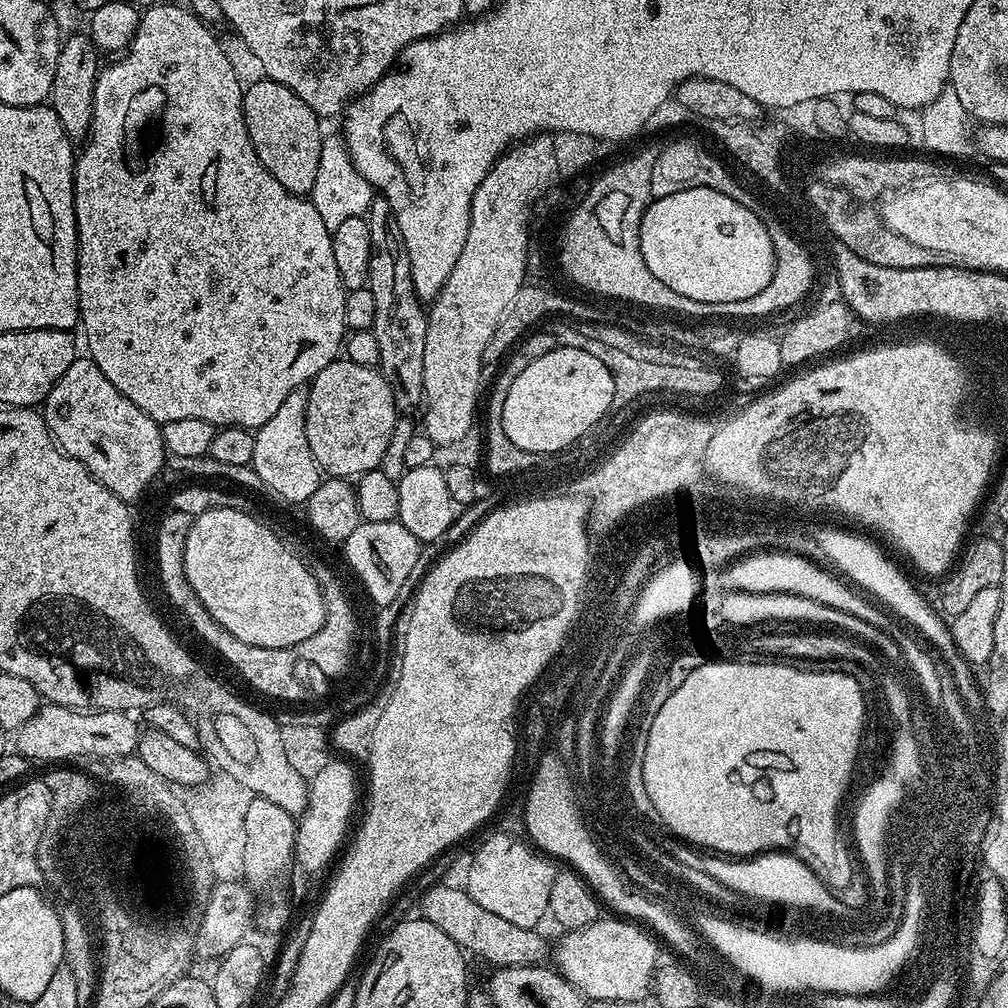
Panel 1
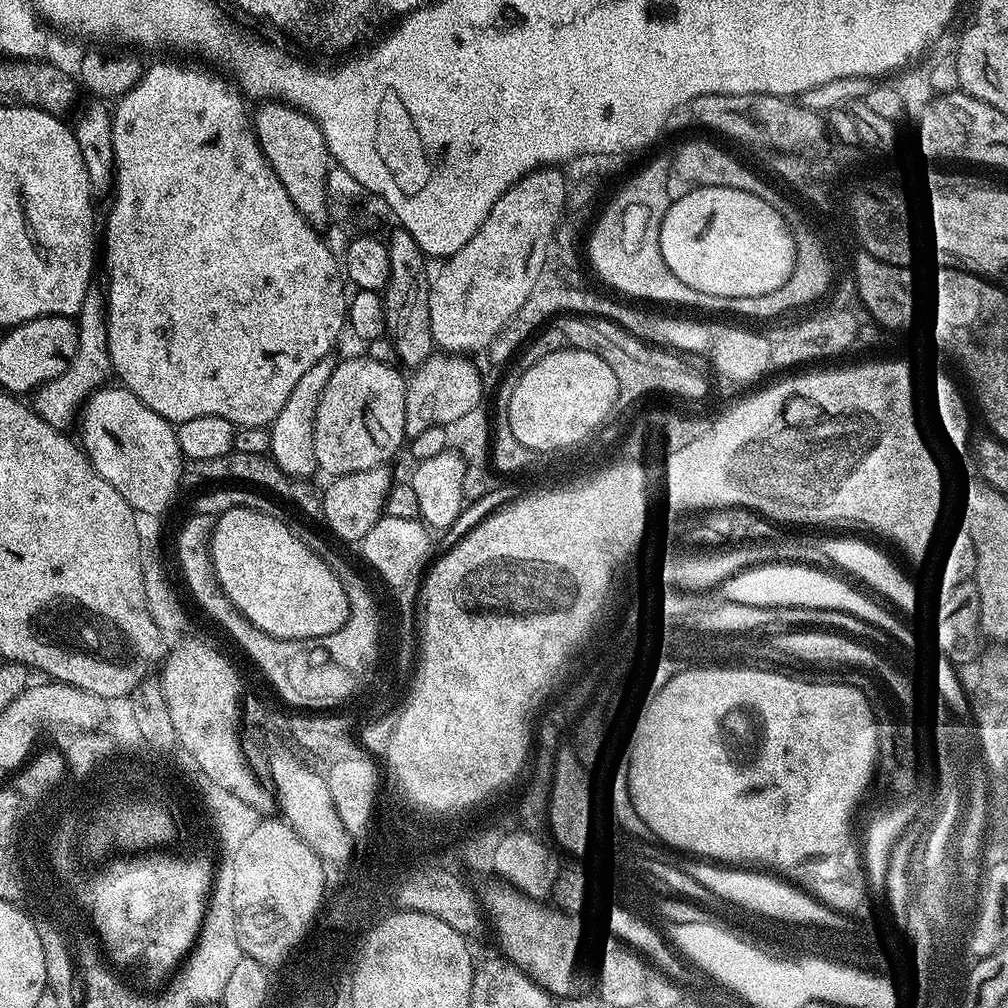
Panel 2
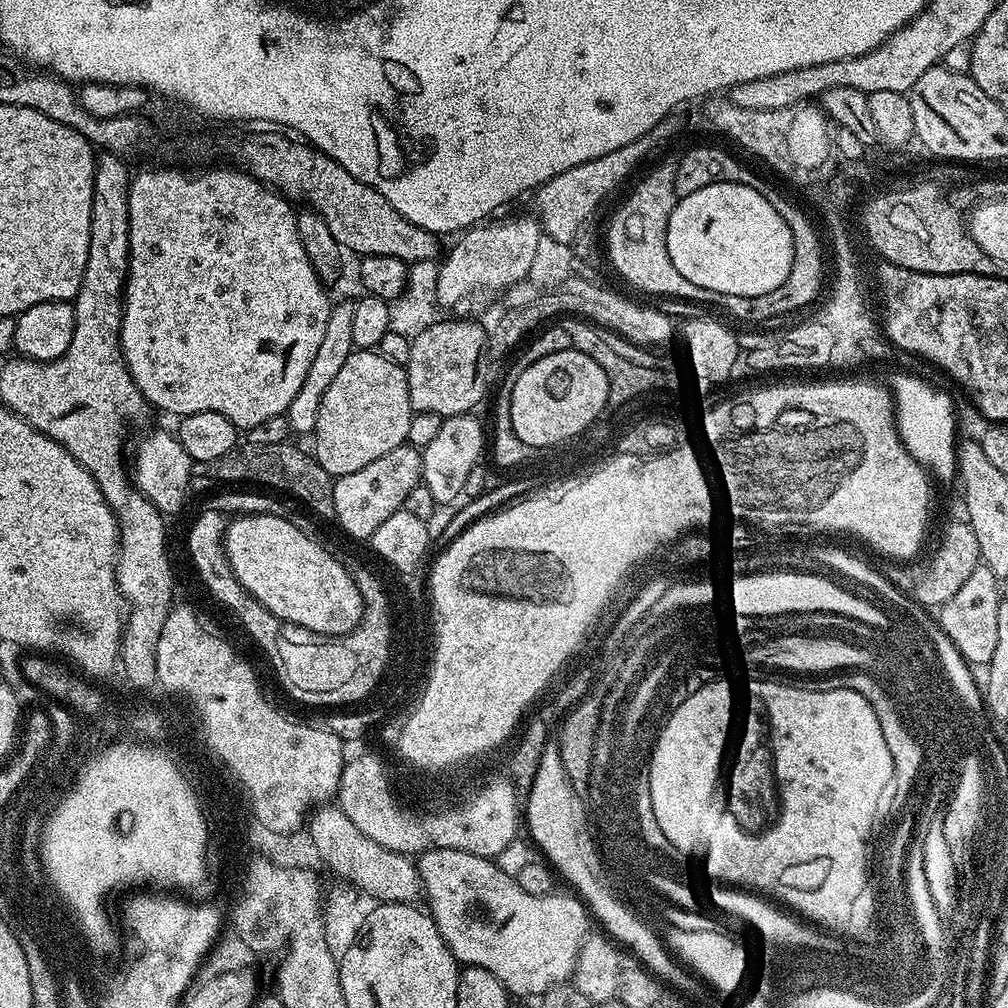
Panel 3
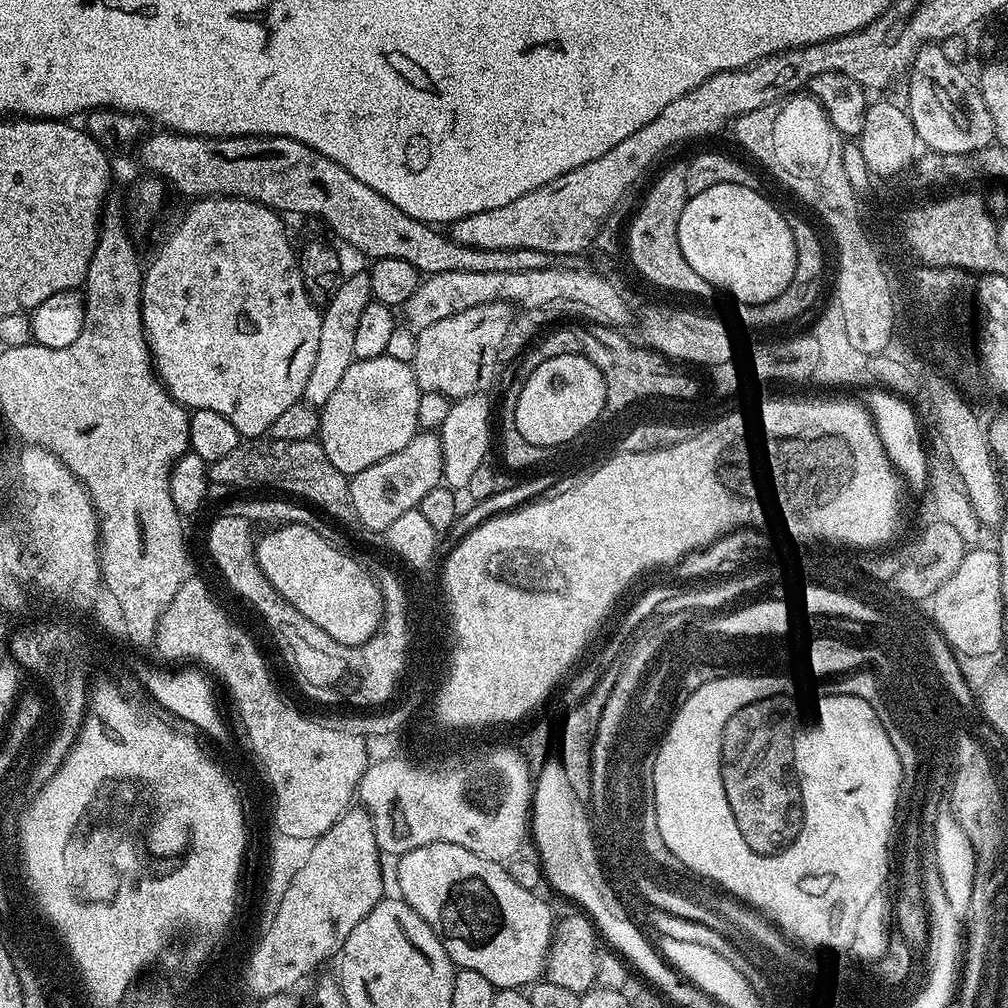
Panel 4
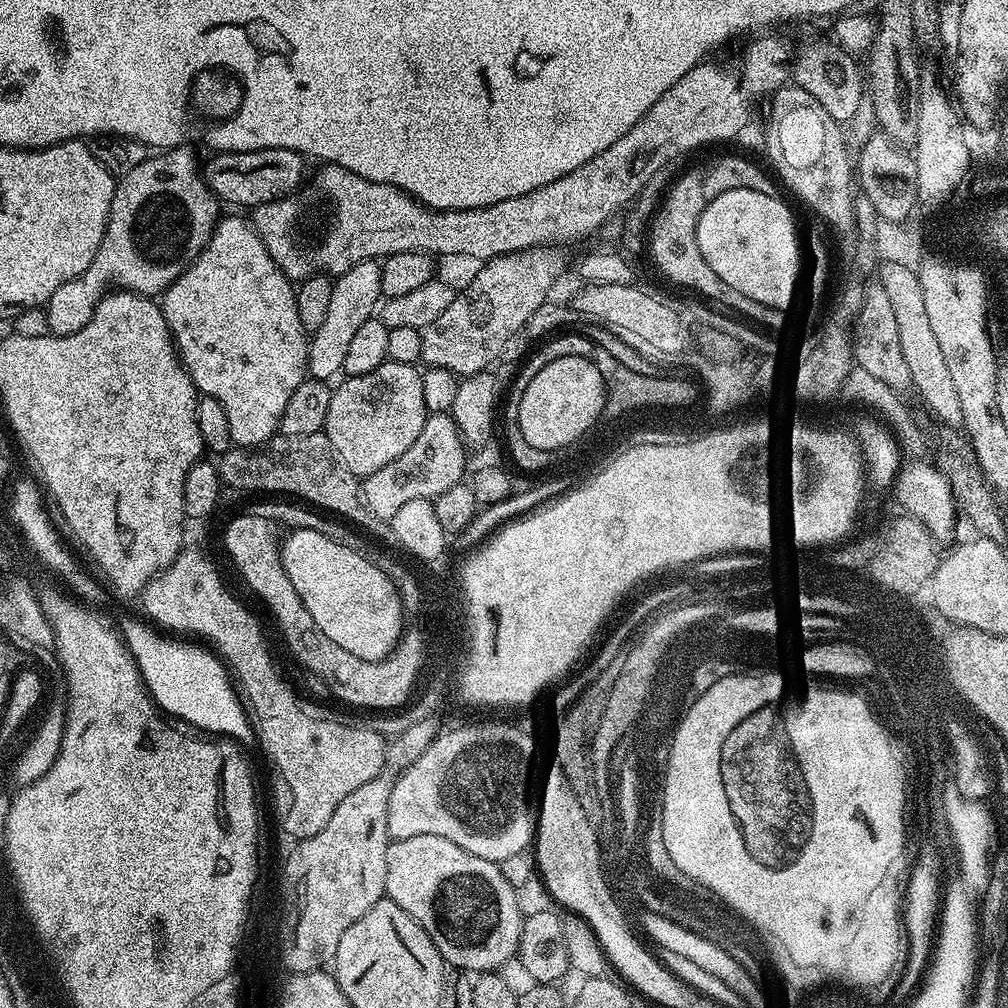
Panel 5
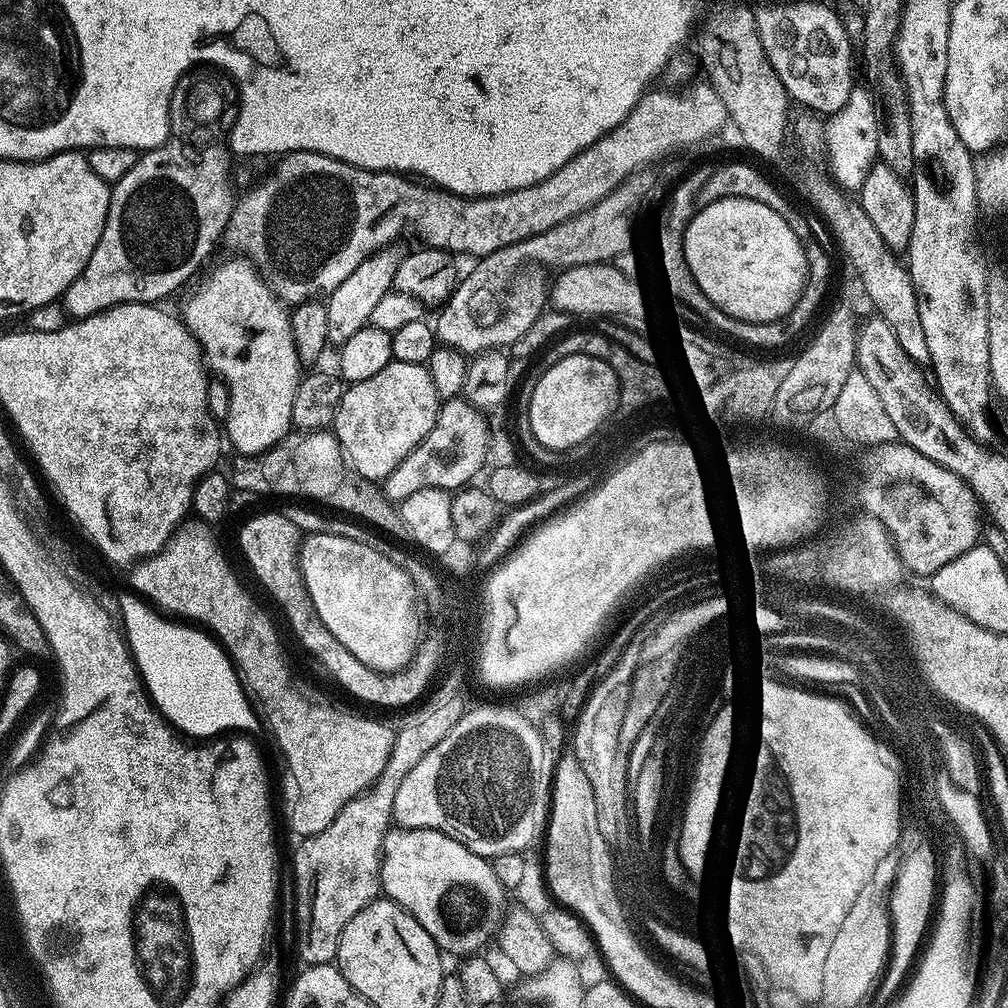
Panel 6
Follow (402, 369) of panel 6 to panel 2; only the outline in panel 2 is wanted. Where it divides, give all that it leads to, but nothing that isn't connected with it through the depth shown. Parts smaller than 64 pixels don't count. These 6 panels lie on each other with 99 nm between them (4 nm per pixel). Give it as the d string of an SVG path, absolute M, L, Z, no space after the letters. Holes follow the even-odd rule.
M344 360L333 367L330 378L316 403L316 417L312 423L312 441L317 469L329 472L329 477L345 476L367 468L383 465L396 452L400 439L405 439L403 422L403 398L405 377L395 372L392 364L377 360Z

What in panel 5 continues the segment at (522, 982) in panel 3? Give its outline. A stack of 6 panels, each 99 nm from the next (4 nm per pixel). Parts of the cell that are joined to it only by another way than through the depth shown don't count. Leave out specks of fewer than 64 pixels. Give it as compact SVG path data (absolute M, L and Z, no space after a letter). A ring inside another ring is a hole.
M418 834L414 838L402 838L401 840L392 840L388 845L388 853L386 853L386 884L387 899L392 900L398 906L402 906L402 910L406 910L406 914L410 914L414 918L414 922L418 922L418 926L422 926L422 930L426 930L426 934L430 934L430 938L434 942L434 946L438 946L440 957L444 959L445 965L456 967L456 970L463 970L468 974L479 973L495 973L500 970L508 959L517 955L520 947L520 935L522 934L522 911L520 912L520 904L516 901L518 896L517 889L510 886L510 882L506 882L506 878L502 878L502 870L499 863L495 860L487 860L486 858L478 858L474 854L470 854L466 850L462 850L462 846L454 846L454 842L450 842L446 838L438 838L438 834Z

